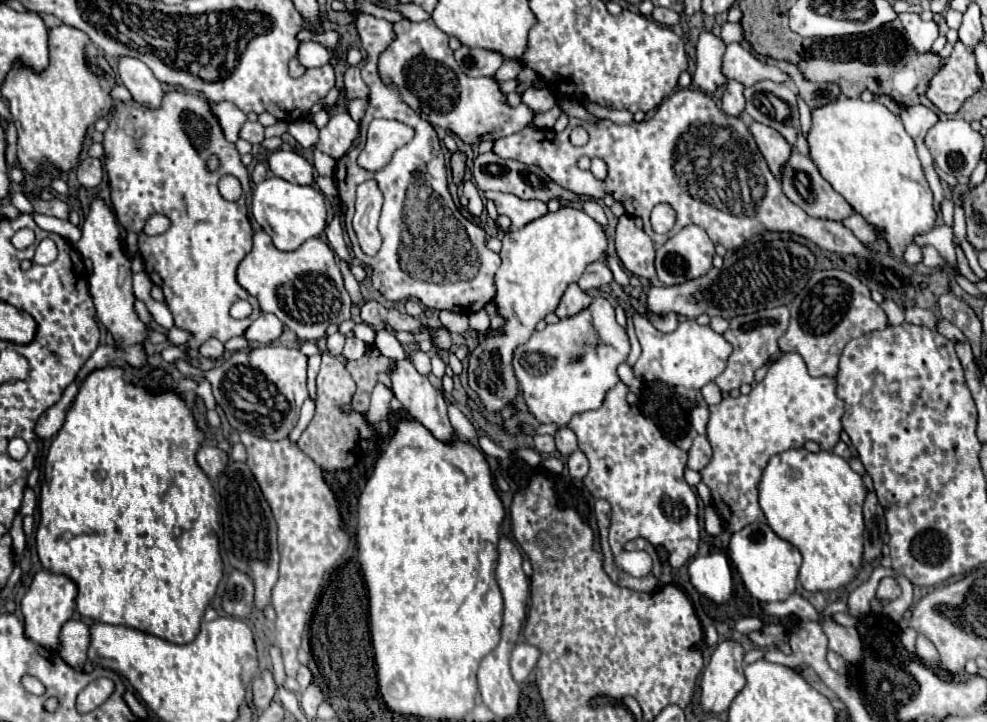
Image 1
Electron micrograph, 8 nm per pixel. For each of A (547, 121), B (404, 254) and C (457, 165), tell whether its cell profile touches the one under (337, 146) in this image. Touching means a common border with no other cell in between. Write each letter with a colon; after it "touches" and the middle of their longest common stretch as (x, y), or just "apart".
A: apart
B: touches (346, 151)
C: apart

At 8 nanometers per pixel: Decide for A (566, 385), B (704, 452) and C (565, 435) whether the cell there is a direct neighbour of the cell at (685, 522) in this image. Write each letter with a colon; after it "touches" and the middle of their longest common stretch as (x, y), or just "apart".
A: touches (595, 408)
B: touches (687, 459)
C: touches (574, 434)

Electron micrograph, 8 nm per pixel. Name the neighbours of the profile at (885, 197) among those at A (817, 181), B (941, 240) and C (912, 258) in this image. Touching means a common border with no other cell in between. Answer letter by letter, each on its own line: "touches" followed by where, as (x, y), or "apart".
A: touches (831, 184)
B: touches (926, 233)
C: touches (905, 249)

